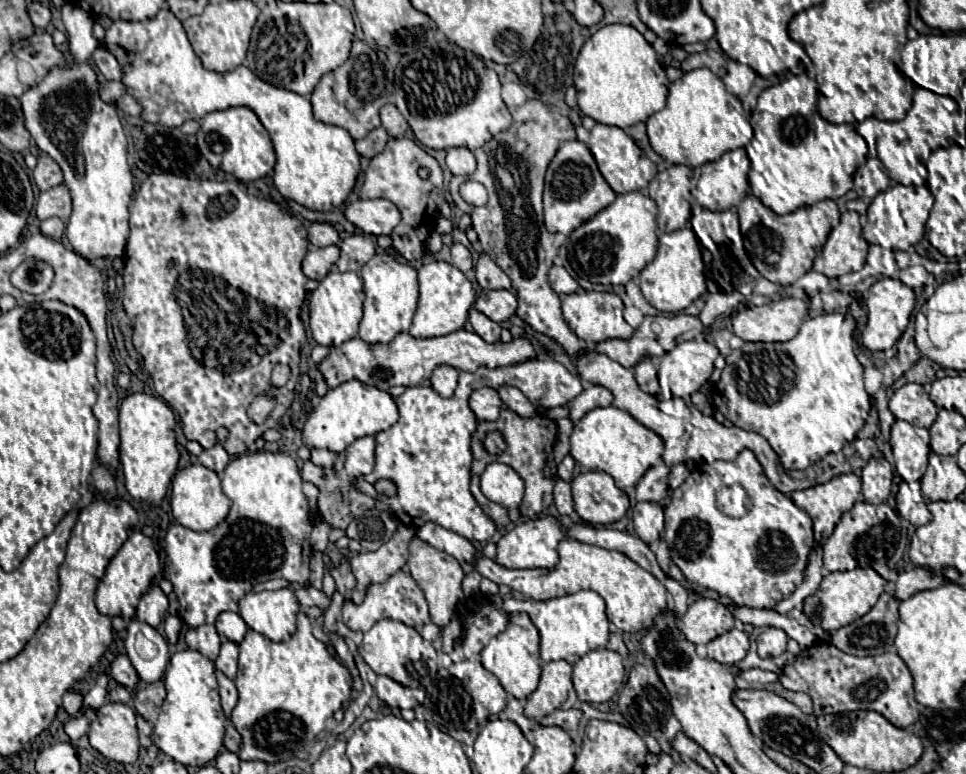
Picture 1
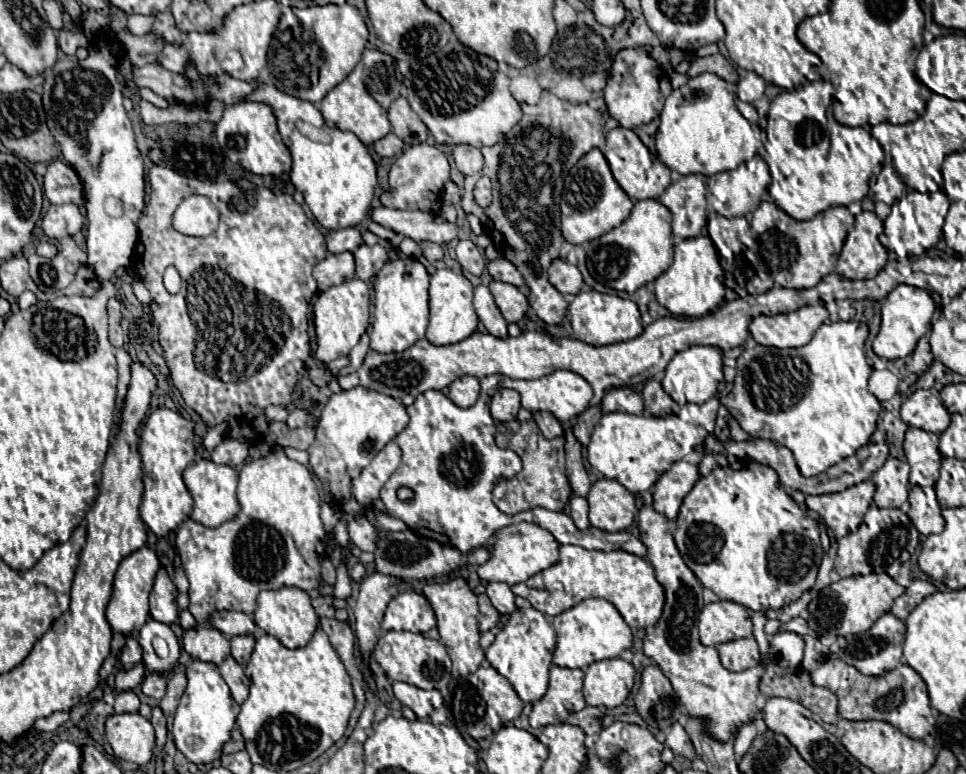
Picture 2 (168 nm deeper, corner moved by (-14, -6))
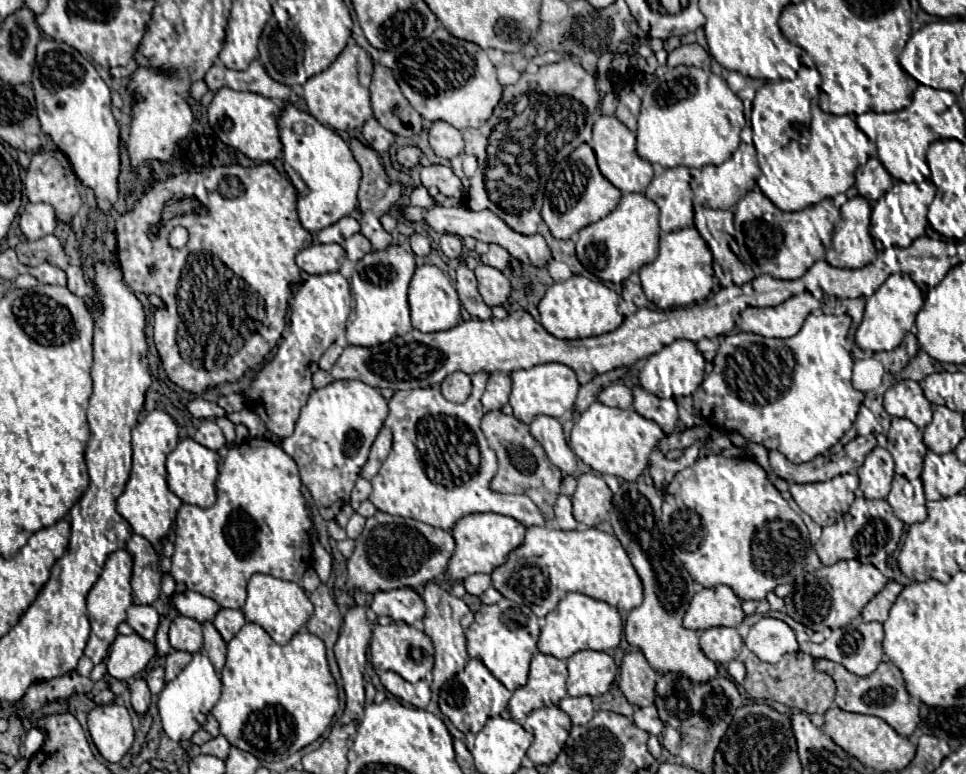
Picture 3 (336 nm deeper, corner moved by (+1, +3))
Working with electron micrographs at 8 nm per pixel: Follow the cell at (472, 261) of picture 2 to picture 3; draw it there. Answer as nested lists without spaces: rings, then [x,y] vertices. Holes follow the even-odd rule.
[[[442,235],[440,249],[448,259],[460,259],[462,257],[462,239],[458,235]]]

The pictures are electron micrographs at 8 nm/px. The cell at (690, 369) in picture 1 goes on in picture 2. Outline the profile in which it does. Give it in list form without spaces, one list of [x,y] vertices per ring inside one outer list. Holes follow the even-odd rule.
[[[691,346],[683,352],[677,352],[673,360],[665,368],[665,376],[661,380],[661,386],[667,394],[673,396],[673,390],[681,390],[687,402],[703,404],[709,398],[717,394],[717,384],[723,380],[723,358],[717,348],[713,346]]]

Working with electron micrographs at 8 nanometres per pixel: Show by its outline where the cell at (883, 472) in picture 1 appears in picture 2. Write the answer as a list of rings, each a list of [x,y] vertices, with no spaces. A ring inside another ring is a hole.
[[[887,458],[887,462],[871,478],[875,482],[875,504],[879,508],[901,508],[907,502],[907,478],[909,464],[897,458]]]

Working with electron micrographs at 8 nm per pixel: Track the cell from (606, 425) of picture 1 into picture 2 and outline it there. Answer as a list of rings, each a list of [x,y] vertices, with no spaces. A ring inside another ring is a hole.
[[[711,398],[701,406],[687,404],[681,410],[681,416],[671,414],[667,418],[653,418],[625,412],[603,414],[591,434],[591,442],[587,446],[587,460],[605,478],[617,480],[629,492],[645,492],[657,482],[663,472],[667,472],[667,468],[671,468],[673,462],[685,458],[697,444],[707,438],[707,434],[713,432],[717,410],[719,400]]]

